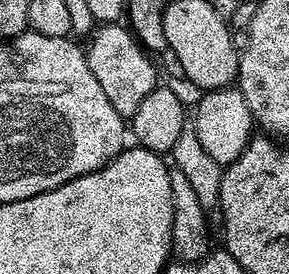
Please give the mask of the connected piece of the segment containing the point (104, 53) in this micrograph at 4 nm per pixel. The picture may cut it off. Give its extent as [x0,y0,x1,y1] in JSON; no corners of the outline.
[85,23,157,118]

